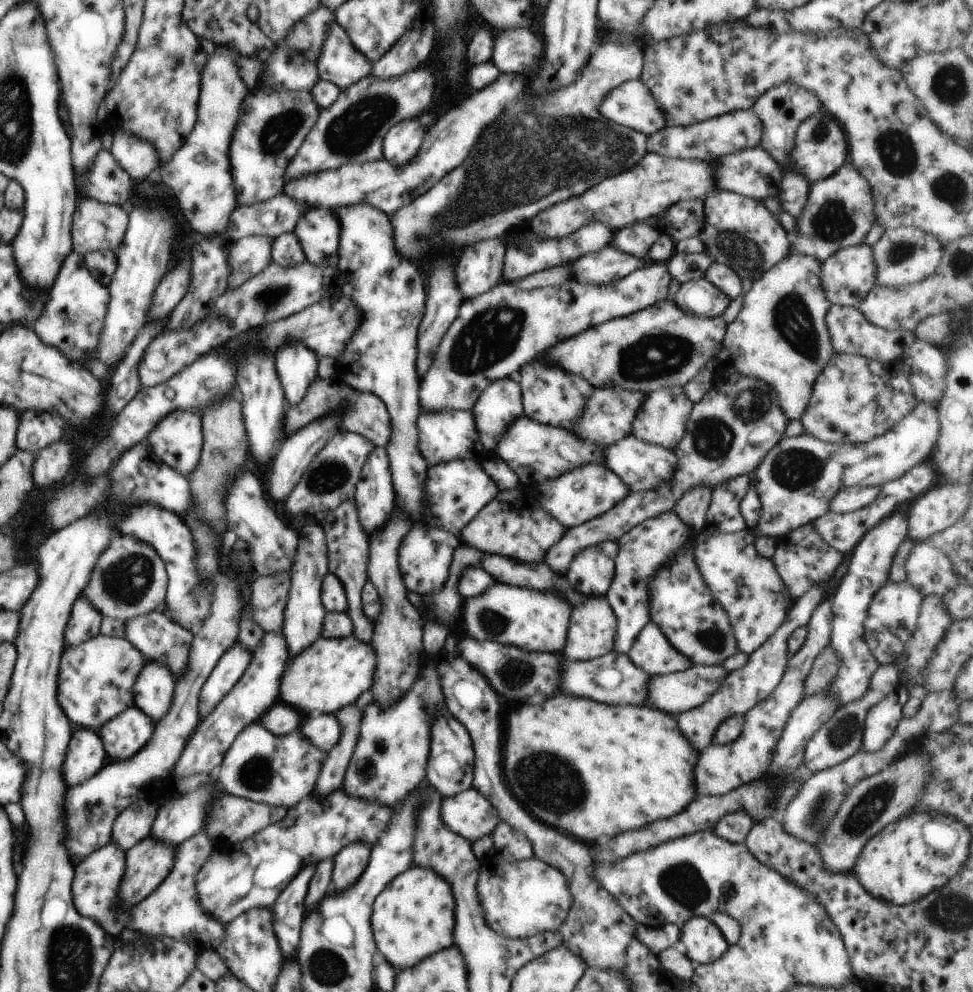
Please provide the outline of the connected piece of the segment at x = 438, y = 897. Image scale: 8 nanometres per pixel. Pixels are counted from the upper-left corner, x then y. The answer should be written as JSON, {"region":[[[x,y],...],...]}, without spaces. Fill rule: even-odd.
{"region":[[[406,870],[386,886],[386,892],[374,900],[370,920],[374,928],[377,950],[394,968],[412,968],[426,956],[452,946],[454,930],[454,898],[450,886],[434,870]]]}

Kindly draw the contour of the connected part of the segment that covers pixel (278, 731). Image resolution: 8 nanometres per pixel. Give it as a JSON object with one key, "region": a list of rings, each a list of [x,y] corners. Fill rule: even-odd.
{"region":[[[276,702],[264,713],[264,716],[261,716],[259,721],[262,722],[262,726],[267,731],[270,731],[277,737],[283,737],[298,730],[303,718],[292,707]]]}

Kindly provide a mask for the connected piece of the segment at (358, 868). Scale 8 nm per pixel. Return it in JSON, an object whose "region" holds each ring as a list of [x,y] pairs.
{"region":[[[350,844],[348,848],[344,848],[334,860],[334,874],[332,874],[334,890],[344,892],[346,888],[352,888],[354,882],[362,876],[368,858],[370,848],[366,848],[364,844]]]}

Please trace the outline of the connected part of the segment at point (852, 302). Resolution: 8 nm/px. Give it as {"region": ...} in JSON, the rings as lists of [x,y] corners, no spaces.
{"region":[[[868,243],[840,249],[832,257],[822,262],[821,282],[832,305],[857,307],[860,301],[876,284],[877,266],[873,248]]]}

